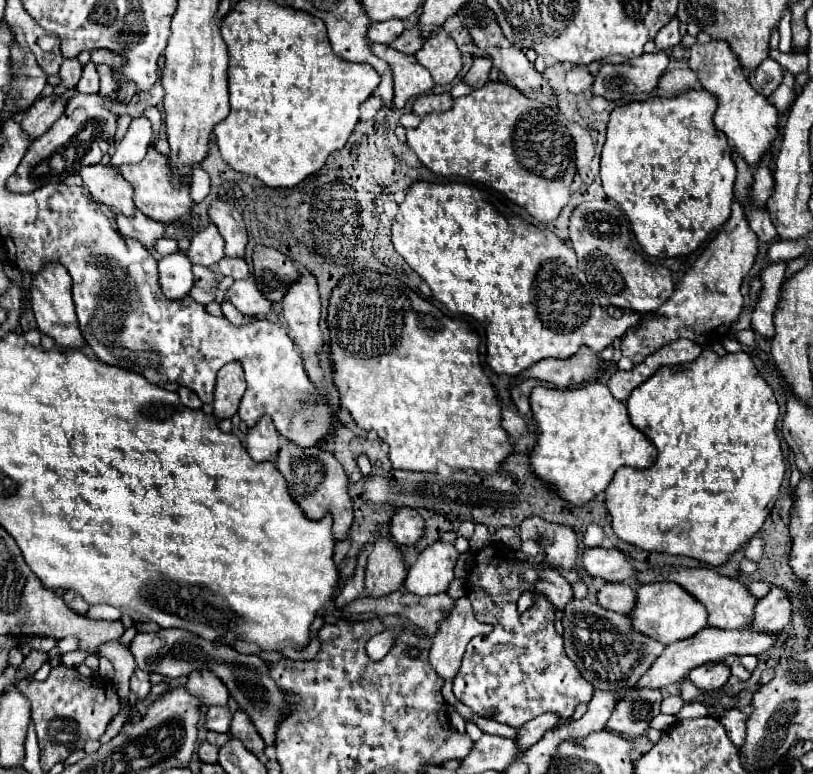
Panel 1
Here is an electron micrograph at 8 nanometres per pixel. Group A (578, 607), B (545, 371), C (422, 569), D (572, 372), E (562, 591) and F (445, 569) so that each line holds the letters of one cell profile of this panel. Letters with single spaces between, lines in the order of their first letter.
A
B D
C F
E

